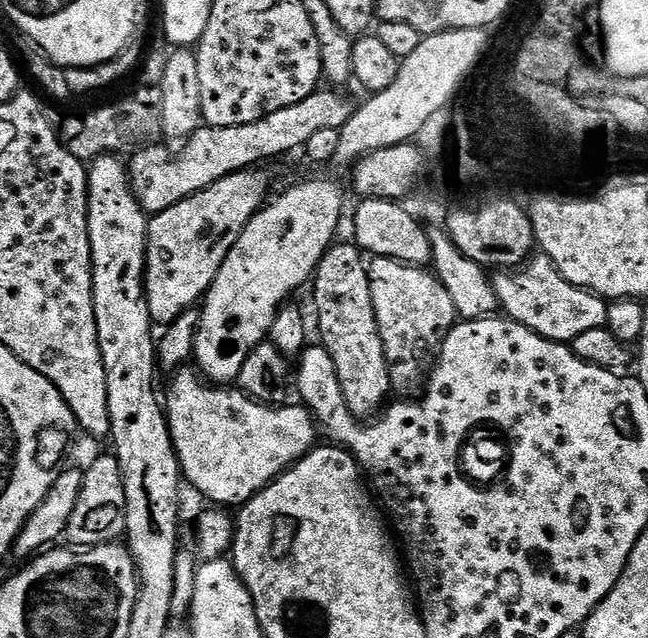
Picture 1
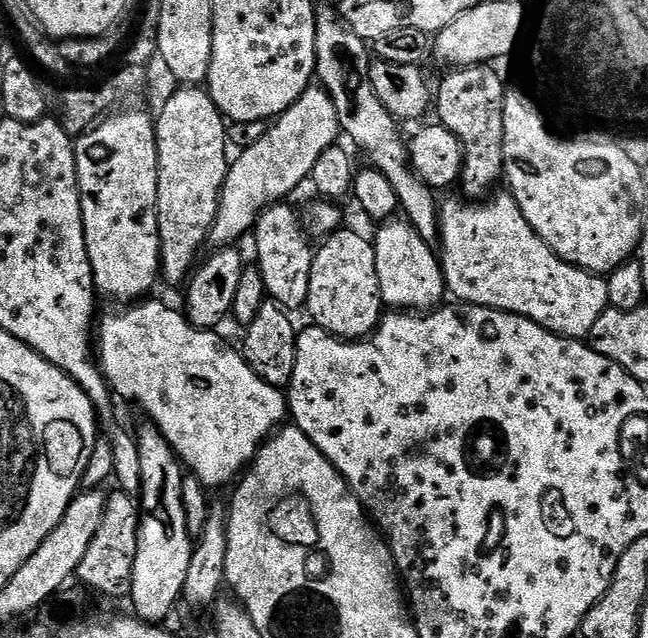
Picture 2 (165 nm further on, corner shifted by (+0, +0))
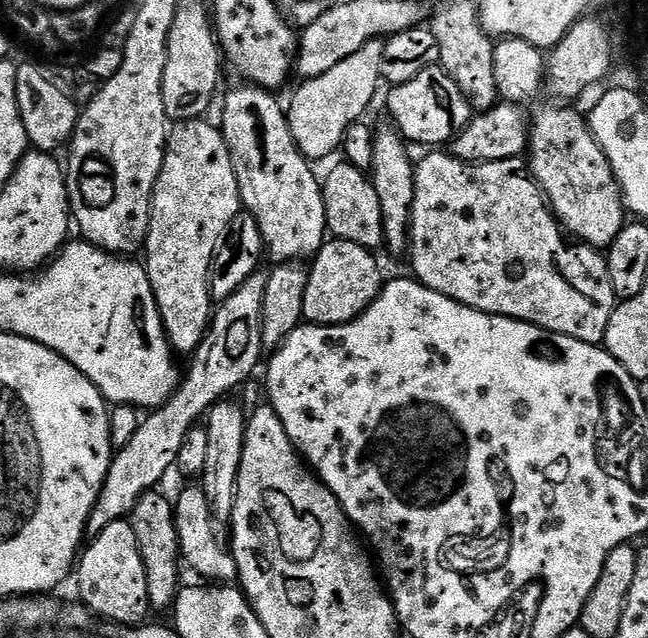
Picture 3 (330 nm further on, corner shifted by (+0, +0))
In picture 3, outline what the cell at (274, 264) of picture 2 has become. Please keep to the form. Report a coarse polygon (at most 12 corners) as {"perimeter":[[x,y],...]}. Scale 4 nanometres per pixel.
{"perimeter":[[238,84],[220,129],[267,259],[315,257],[319,175],[271,91]]}

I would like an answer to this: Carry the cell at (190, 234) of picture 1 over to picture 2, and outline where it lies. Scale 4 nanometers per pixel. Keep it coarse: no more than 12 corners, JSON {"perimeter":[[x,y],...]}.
{"perimeter":[[309,86],[228,165],[210,240],[239,245],[341,139]]}

